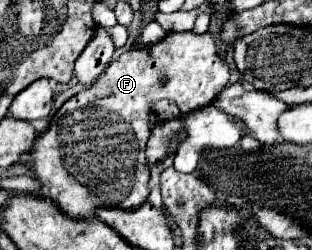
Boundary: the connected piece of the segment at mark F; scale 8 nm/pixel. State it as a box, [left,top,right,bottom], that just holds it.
[24,31,230,217]

